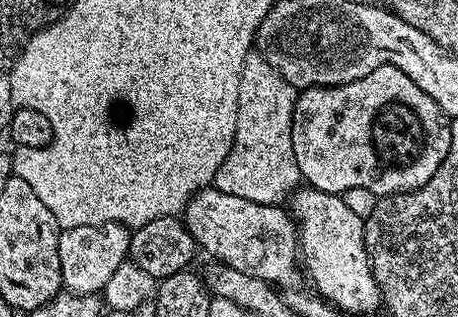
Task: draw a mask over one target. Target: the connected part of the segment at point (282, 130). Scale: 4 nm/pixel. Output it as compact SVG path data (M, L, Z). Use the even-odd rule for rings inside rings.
M257 54L247 56L244 62L244 70L240 74L240 98L238 99L238 109L236 110L236 138L232 142L232 150L228 150L228 158L224 158L220 170L216 170L213 187L219 188L224 194L236 194L236 198L248 198L248 202L260 202L261 204L278 204L285 201L299 187L302 175L296 166L296 154L292 154L292 114L294 113L295 99L296 90L294 87L264 57Z

